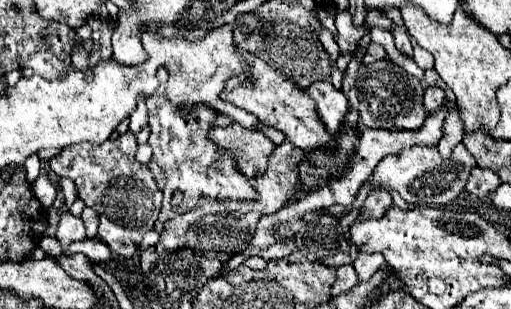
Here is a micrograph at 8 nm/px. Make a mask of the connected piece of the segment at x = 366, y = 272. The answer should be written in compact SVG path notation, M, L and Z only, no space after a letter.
M358 253L358 257L352 263L360 281L366 281L368 277L372 277L382 265L384 265L384 255L382 253Z

